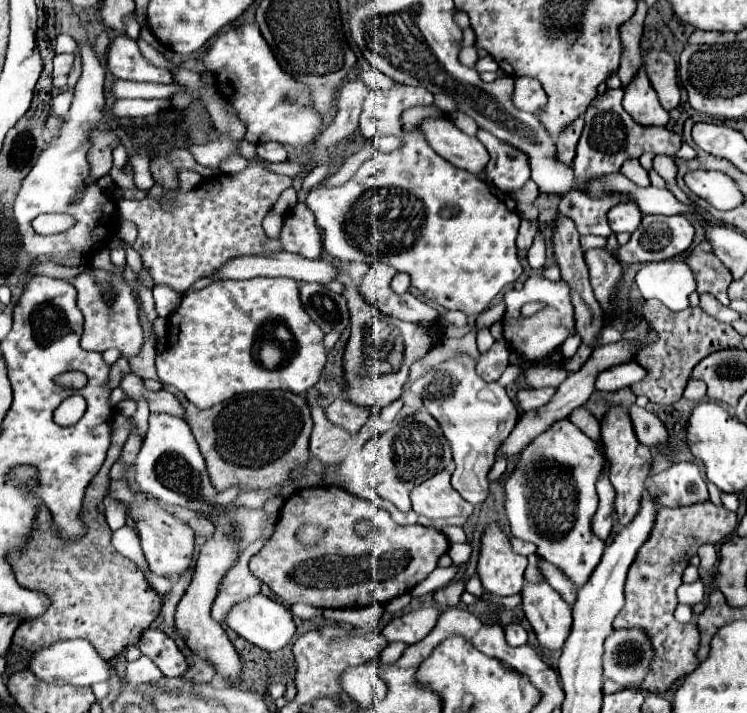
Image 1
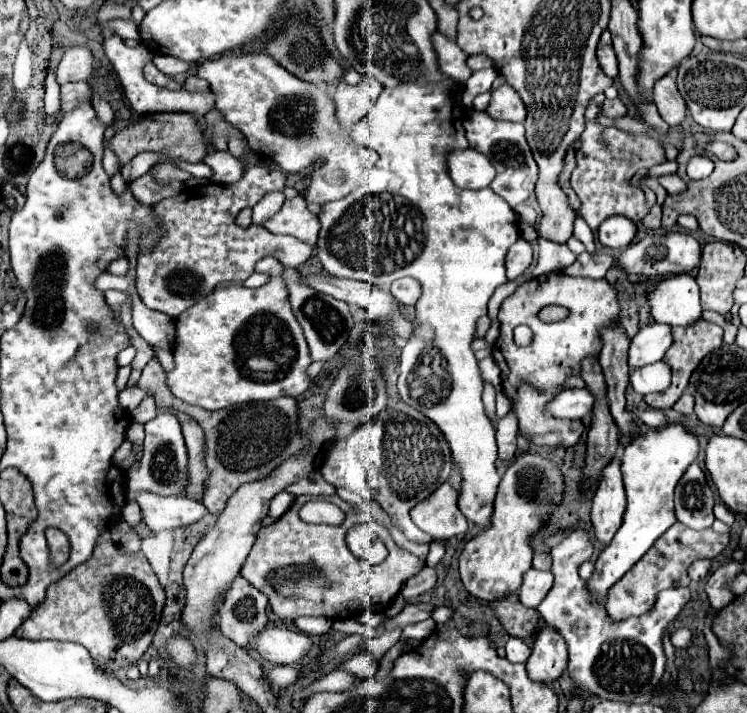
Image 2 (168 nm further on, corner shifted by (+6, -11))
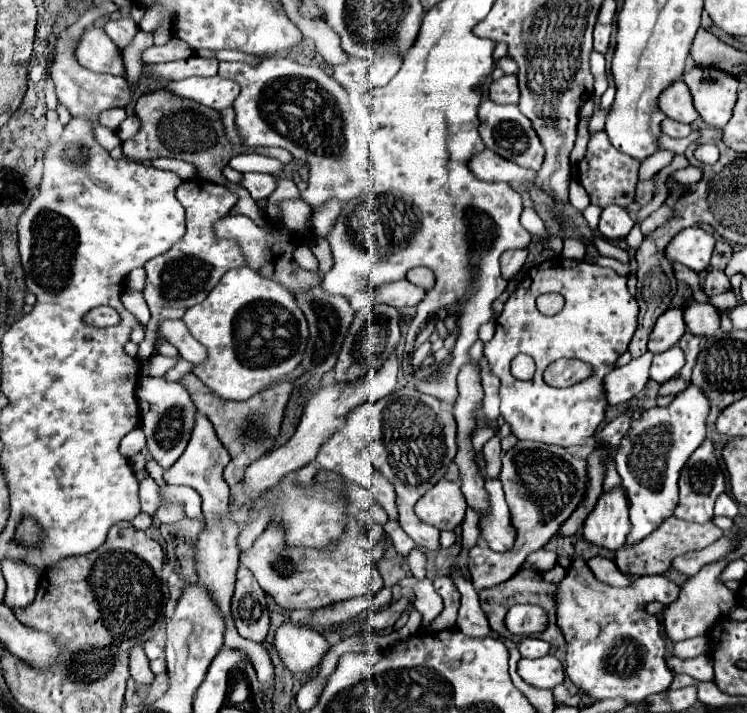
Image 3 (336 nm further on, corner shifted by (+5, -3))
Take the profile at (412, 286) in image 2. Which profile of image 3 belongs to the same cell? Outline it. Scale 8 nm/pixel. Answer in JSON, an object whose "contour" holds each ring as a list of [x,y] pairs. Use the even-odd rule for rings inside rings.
{"contour":[[[414,267],[412,271],[408,271],[406,279],[408,279],[410,283],[416,283],[416,285],[424,287],[424,289],[432,289],[434,283],[436,283],[434,271],[428,269],[428,267]]]}

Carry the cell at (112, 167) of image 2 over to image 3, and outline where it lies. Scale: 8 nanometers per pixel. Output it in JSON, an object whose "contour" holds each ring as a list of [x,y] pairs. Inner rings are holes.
{"contour":[[[78,39],[70,41],[68,49],[64,53],[56,53],[54,61],[50,65],[50,79],[54,81],[54,91],[56,97],[62,105],[66,105],[66,109],[70,111],[72,117],[86,117],[92,123],[94,129],[94,139],[106,149],[112,151],[116,145],[120,145],[120,137],[116,135],[116,131],[110,131],[108,127],[102,127],[98,123],[98,115],[106,109],[112,107],[126,107],[132,101],[132,89],[128,85],[128,81],[124,77],[116,77],[116,75],[102,75],[102,73],[94,73],[86,67],[82,67],[74,55],[76,51],[76,43]]]}

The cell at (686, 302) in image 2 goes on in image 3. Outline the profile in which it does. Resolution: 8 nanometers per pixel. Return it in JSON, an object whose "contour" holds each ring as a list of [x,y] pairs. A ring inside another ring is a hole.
{"contour":[[[706,303],[684,305],[684,319],[688,323],[688,329],[698,337],[714,337],[720,329],[718,309]]]}

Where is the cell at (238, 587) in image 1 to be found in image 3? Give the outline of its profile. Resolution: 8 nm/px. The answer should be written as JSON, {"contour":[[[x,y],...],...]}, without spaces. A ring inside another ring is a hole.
{"contour":[[[236,575],[232,619],[238,633],[256,643],[266,639],[270,627],[270,615],[264,597],[266,595],[254,575]]]}

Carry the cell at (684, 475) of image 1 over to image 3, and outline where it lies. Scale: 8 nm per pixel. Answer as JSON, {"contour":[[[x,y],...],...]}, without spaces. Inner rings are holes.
{"contour":[[[704,439],[704,443],[690,455],[686,467],[680,471],[678,485],[680,485],[680,501],[678,501],[678,507],[674,509],[674,517],[692,521],[692,523],[708,523],[714,517],[712,509],[714,509],[716,497],[726,489],[726,475],[722,471],[720,461],[714,455],[714,443],[710,439]]]}

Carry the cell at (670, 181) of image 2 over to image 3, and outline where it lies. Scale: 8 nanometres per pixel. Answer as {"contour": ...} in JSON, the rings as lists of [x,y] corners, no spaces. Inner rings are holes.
{"contour":[[[686,167],[686,169],[680,169],[676,173],[672,173],[672,179],[676,179],[678,183],[682,185],[692,185],[692,183],[698,183],[702,179],[702,169],[700,167]]]}

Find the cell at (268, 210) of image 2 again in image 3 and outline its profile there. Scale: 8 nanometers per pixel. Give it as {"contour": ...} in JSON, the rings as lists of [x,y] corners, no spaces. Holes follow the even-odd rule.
{"contour":[[[246,173],[242,187],[246,187],[256,201],[260,201],[264,197],[270,197],[270,193],[276,189],[276,177],[266,173]]]}

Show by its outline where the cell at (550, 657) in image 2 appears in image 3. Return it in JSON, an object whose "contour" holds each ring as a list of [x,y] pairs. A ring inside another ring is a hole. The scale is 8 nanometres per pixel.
{"contour":[[[546,655],[544,659],[520,659],[518,661],[518,675],[536,689],[554,689],[564,681],[564,669],[562,663]]]}

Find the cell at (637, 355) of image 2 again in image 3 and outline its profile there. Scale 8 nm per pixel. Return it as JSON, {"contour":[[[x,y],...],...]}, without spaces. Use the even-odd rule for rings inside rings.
{"contour":[[[668,309],[654,325],[652,339],[648,341],[648,351],[662,353],[678,343],[678,339],[686,333],[684,311],[682,309]]]}

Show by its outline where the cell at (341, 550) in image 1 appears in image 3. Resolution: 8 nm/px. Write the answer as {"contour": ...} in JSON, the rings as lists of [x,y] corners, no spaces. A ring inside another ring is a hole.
{"contour":[[[356,519],[348,523],[344,539],[332,551],[324,555],[316,549],[290,549],[284,547],[284,531],[276,525],[268,525],[266,531],[254,541],[254,545],[240,555],[240,563],[246,565],[260,587],[284,609],[318,609],[338,601],[364,597],[380,591],[384,581],[376,569],[376,563],[384,555],[384,539],[378,545],[372,545],[370,539],[360,531]]]}

